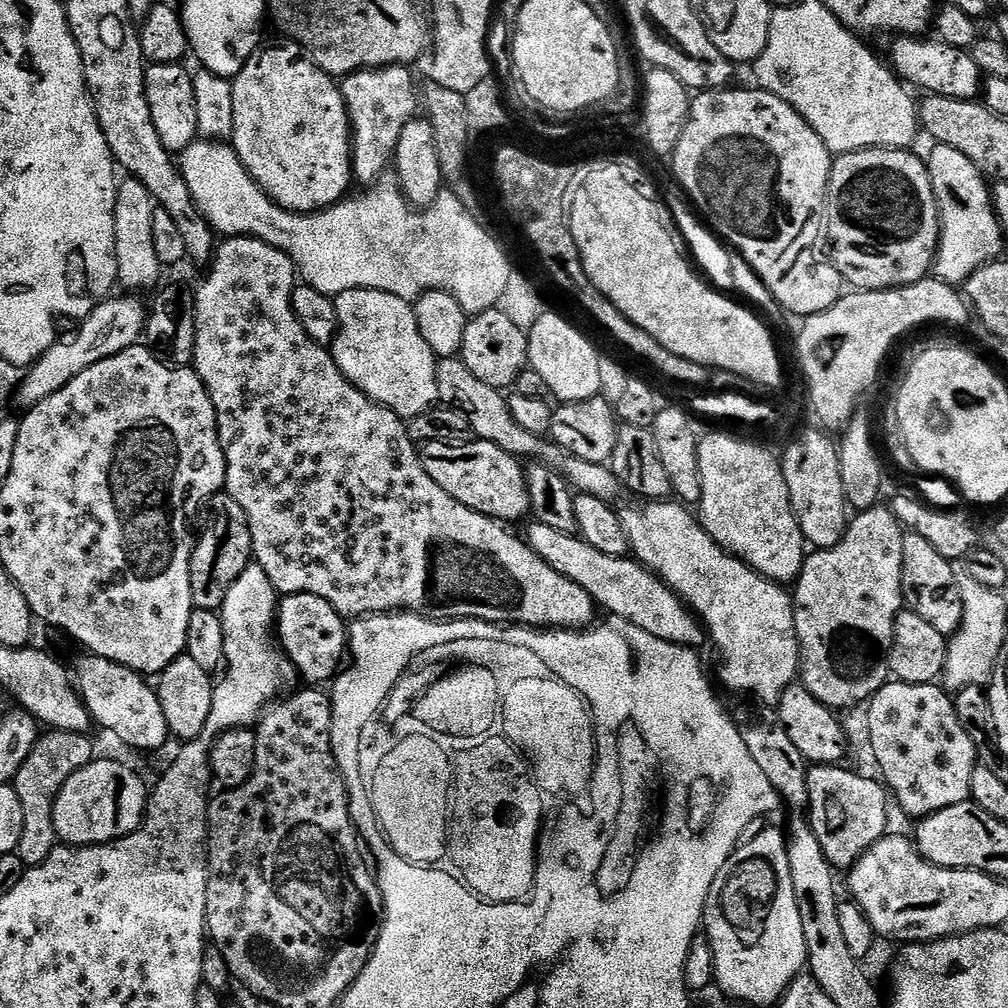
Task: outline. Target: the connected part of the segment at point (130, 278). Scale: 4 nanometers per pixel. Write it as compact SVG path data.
M128 178L116 190L116 209L114 210L114 238L116 239L116 270L121 285L128 288L152 288L160 280L162 266L158 254L154 254L154 214L158 207L153 189L148 189L143 179Z

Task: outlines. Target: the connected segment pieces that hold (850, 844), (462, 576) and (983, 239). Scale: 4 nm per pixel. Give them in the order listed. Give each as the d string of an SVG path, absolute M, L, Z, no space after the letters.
M817 764L808 769L807 819L833 869L851 869L871 844L889 831L890 796L879 779L859 776L844 766Z
M233 236L225 239L217 247L207 269L208 280L204 280L194 289L196 310L196 341L193 358L195 372L208 386L208 393L221 417L232 416L236 423L236 437L224 444L224 457L228 463L224 488L227 495L242 506L250 522L252 535L252 555L255 563L260 564L277 593L284 596L294 594L314 594L326 598L334 610L345 618L374 616L378 612L398 612L411 610L433 620L485 620L491 624L518 624L526 628L571 628L579 630L589 627L597 619L596 603L570 578L562 578L554 566L546 566L538 554L529 546L527 539L507 532L505 525L492 516L470 510L462 506L426 470L420 461L420 453L412 436L408 432L406 420L392 409L384 408L370 399L364 392L350 383L342 370L335 364L331 351L325 345L315 344L306 334L302 322L296 317L292 305L292 292L298 286L298 273L294 262L283 252L266 242L252 236Z
M936 144L933 149L926 156L926 163L940 211L940 244L936 248L934 276L947 284L964 286L981 266L993 263L1003 253L1000 251L1004 248L1006 232L996 214L993 189L978 166L966 154L954 150L954 146Z

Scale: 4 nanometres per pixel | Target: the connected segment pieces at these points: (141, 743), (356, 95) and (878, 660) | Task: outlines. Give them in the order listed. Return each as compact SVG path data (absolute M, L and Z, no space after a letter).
M84 654L74 668L74 680L88 714L100 728L114 730L124 743L141 750L160 748L170 739L168 712L145 677L101 656Z
M391 64L389 68L361 68L359 72L343 77L340 93L344 96L352 123L352 174L357 185L371 186L385 175L384 167L393 163L402 130L406 130L408 123L417 115L416 84L412 81L412 71L411 67L403 64Z
M880 507L865 508L853 515L844 540L833 548L813 551L794 582L796 637L800 643L799 675L813 698L831 710L863 705L884 687L885 677L880 677L876 671L880 664L882 668L882 657L889 651L892 631L896 629L896 617L906 604L903 592L903 538L906 532L891 507Z

